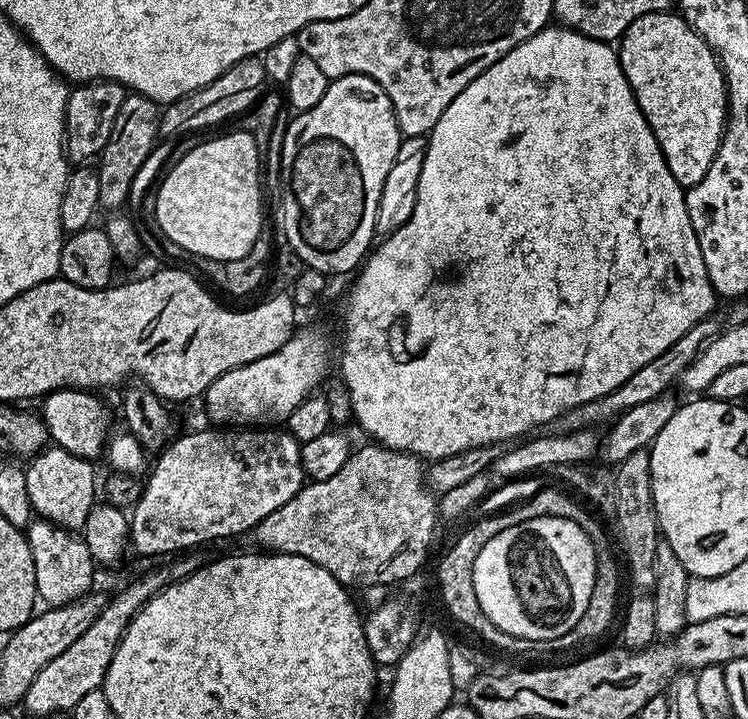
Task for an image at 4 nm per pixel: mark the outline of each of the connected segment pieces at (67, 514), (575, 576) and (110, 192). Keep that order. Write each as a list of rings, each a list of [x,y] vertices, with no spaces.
[[[48,446],[37,452],[27,461],[24,468],[26,494],[30,494],[33,513],[62,528],[83,529],[87,515],[98,503],[96,472],[92,467],[94,467],[93,461],[82,458],[78,454],[70,454],[70,450]]]
[[[539,516],[494,534],[478,553],[472,577],[484,616],[498,630],[523,640],[549,640],[582,618],[596,581],[596,551],[578,522]]]
[[[135,94],[125,95],[122,110],[118,110],[116,125],[110,134],[110,142],[106,142],[103,152],[98,157],[101,209],[123,209],[120,207],[127,202],[128,195],[136,184],[136,175],[144,172],[146,158],[158,143],[161,111],[161,105],[155,104],[150,98]]]

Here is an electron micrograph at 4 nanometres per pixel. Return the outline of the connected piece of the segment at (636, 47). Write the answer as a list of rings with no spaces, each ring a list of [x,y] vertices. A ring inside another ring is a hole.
[[[672,10],[651,12],[630,22],[618,41],[618,51],[626,82],[630,82],[634,98],[666,158],[666,166],[670,166],[670,174],[674,174],[681,188],[693,188],[706,178],[706,170],[710,170],[710,162],[714,162],[714,154],[718,154],[724,123],[728,120],[728,91],[720,63],[708,43],[693,30],[683,15]]]

